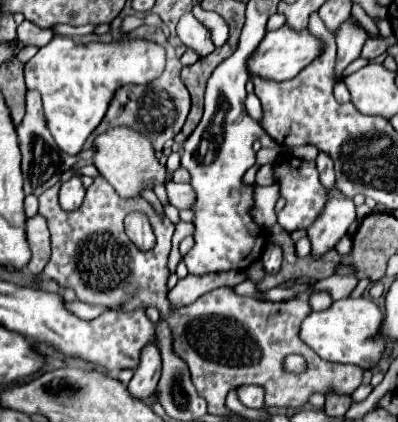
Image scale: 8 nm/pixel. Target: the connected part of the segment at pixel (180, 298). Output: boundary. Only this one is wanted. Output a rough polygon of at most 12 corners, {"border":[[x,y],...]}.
{"border":[[245,271],[188,275],[168,293],[172,309],[194,303],[200,295],[234,287]]}

